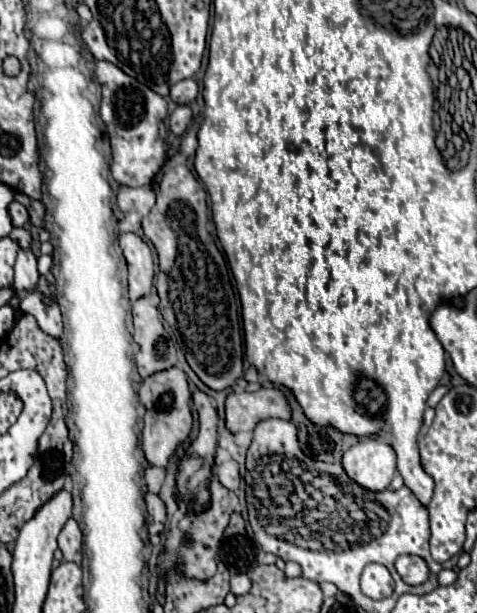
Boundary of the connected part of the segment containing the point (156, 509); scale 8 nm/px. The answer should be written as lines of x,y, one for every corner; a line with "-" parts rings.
147,492
145,502
149,506
149,534
161,534
165,526
165,504
157,494

